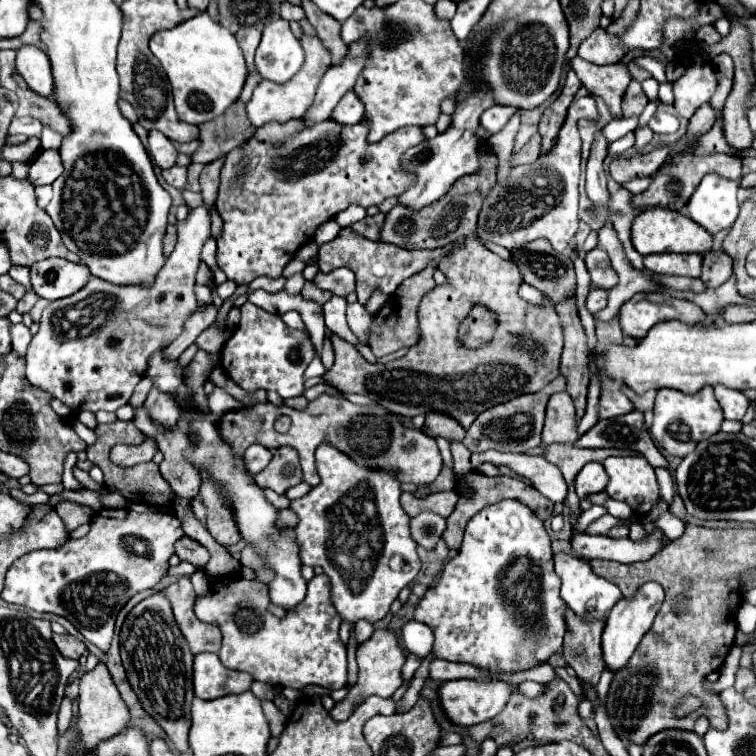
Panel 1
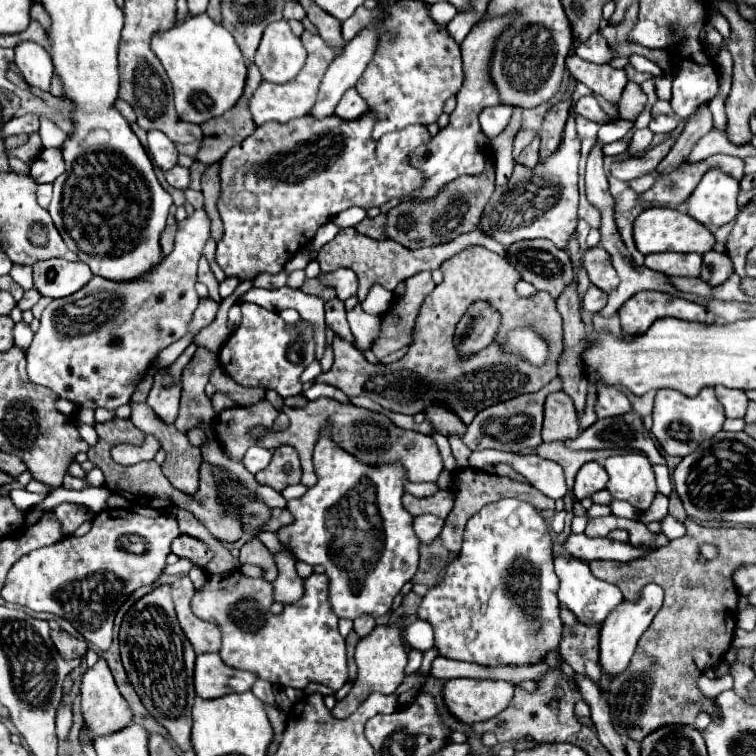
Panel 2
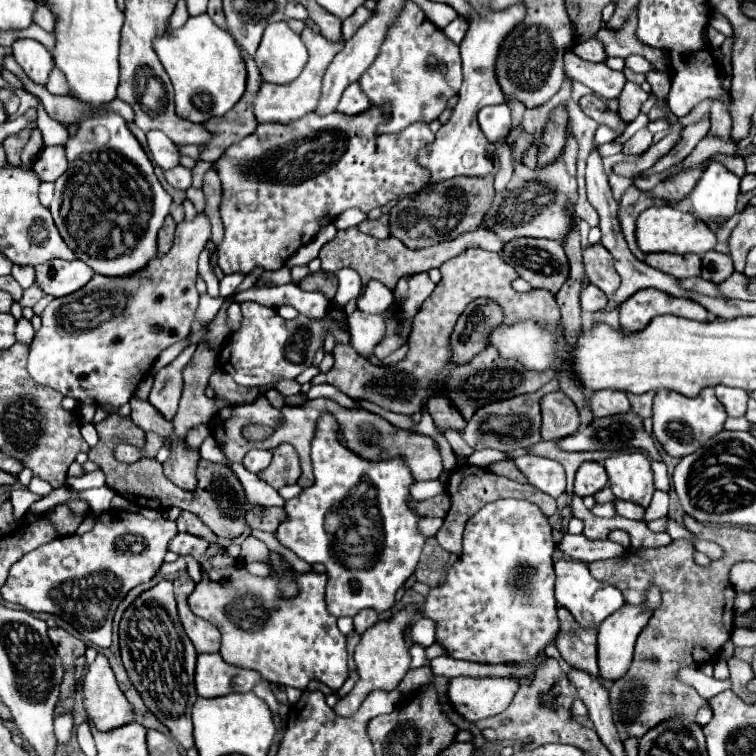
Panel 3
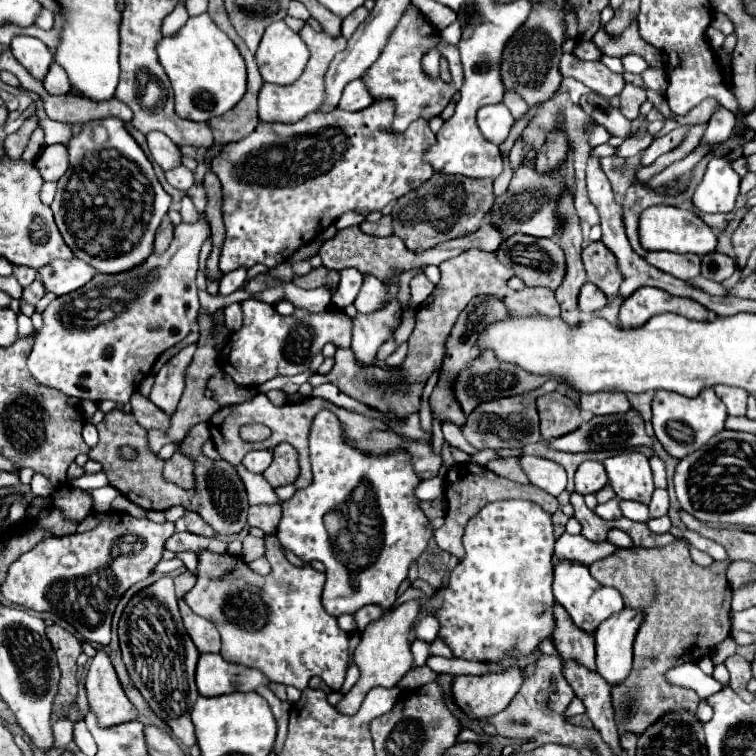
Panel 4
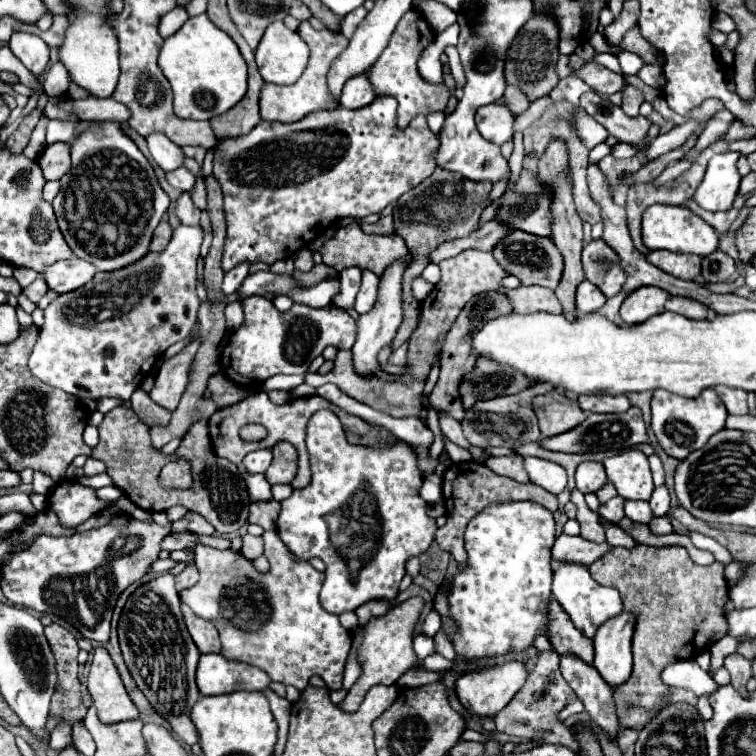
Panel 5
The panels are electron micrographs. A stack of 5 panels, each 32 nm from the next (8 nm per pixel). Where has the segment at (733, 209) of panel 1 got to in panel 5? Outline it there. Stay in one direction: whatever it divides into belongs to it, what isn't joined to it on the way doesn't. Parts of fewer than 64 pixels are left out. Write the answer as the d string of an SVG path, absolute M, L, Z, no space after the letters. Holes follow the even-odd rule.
M736 152L716 154L708 162L706 176L694 194L694 200L704 210L716 212L716 210L732 208L732 202L738 194L738 184L742 178L736 168L736 162L738 162Z

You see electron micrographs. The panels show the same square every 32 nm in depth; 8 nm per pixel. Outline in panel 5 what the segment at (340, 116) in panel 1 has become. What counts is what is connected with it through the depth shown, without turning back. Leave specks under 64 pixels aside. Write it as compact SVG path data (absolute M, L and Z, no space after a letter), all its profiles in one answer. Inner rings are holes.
M358 74L356 78L350 78L342 90L342 96L340 96L340 102L344 108L362 108L362 106L368 106L372 100L376 98L376 92L372 90L372 84L370 84L370 78L368 74Z

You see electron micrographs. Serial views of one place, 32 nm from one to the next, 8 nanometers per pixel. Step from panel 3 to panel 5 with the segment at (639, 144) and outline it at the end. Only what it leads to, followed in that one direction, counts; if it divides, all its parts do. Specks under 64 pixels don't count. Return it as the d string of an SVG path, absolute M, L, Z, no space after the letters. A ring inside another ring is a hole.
M620 142L620 144L614 144L612 146L612 156L618 158L618 160L630 158L634 154L636 154L636 148L632 148L632 144L628 144L628 142Z

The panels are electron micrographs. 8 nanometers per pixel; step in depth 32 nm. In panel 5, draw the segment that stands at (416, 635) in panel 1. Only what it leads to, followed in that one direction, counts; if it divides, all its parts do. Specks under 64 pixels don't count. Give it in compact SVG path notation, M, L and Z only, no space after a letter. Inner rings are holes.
M432 610L432 612L424 618L420 632L426 634L426 636L434 636L438 630L440 630L440 614L438 614L436 610Z

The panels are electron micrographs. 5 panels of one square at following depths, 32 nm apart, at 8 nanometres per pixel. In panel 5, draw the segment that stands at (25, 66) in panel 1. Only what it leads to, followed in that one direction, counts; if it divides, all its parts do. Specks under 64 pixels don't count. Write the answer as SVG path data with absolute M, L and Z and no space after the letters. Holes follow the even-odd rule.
M14 32L8 46L34 76L44 72L50 52L48 52L48 44L44 40L40 40L36 34Z

